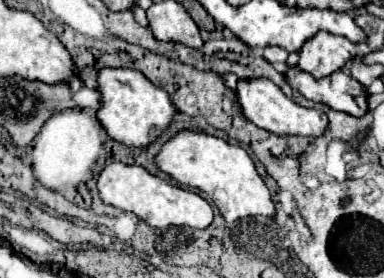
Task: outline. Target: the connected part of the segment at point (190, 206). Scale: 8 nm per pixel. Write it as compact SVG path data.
M124 162L108 164L98 178L98 192L104 204L132 212L152 228L166 228L166 226L206 228L212 224L214 218L212 206L208 204L206 198L202 198L196 192L184 190L160 176L154 176L144 166L138 164L124 164Z

